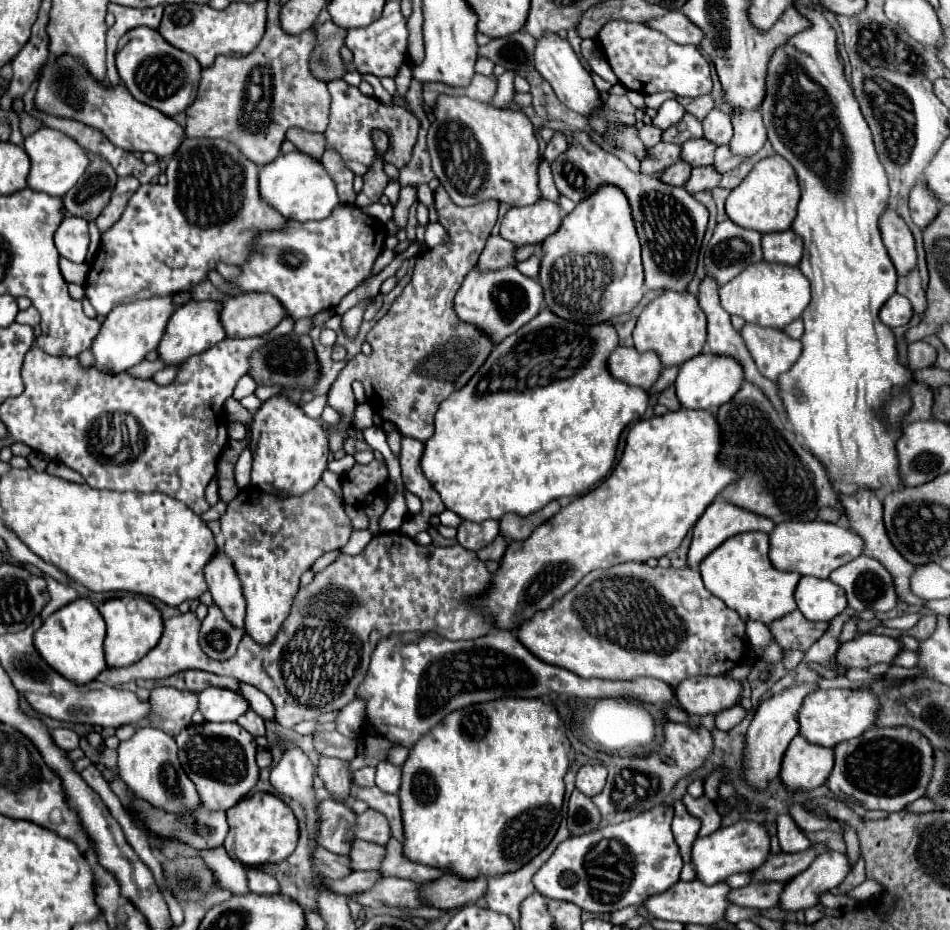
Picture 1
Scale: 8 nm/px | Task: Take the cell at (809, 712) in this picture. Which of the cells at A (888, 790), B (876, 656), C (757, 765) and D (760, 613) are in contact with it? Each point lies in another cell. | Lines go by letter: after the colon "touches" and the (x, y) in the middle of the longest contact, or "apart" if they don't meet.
A: touches (857, 736)
B: apart
C: touches (800, 708)
D: apart

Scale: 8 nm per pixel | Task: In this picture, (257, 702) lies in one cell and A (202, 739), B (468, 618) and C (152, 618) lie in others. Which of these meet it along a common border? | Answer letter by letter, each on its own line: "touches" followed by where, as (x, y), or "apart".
A: apart
B: touches (269, 699)
C: apart

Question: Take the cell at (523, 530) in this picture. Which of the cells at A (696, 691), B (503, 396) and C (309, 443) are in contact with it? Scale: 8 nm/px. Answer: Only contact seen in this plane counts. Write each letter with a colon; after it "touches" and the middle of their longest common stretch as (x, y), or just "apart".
A: apart
B: touches (526, 515)
C: apart

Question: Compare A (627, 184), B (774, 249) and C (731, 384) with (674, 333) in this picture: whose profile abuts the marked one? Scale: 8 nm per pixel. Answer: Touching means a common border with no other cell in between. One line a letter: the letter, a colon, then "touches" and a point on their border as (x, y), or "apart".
A: touches (675, 291)
B: apart
C: touches (692, 358)

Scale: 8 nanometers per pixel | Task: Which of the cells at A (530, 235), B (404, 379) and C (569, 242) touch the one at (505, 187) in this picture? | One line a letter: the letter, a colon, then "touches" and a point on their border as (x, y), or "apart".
A: touches (526, 205)
B: touches (468, 205)
C: apart

